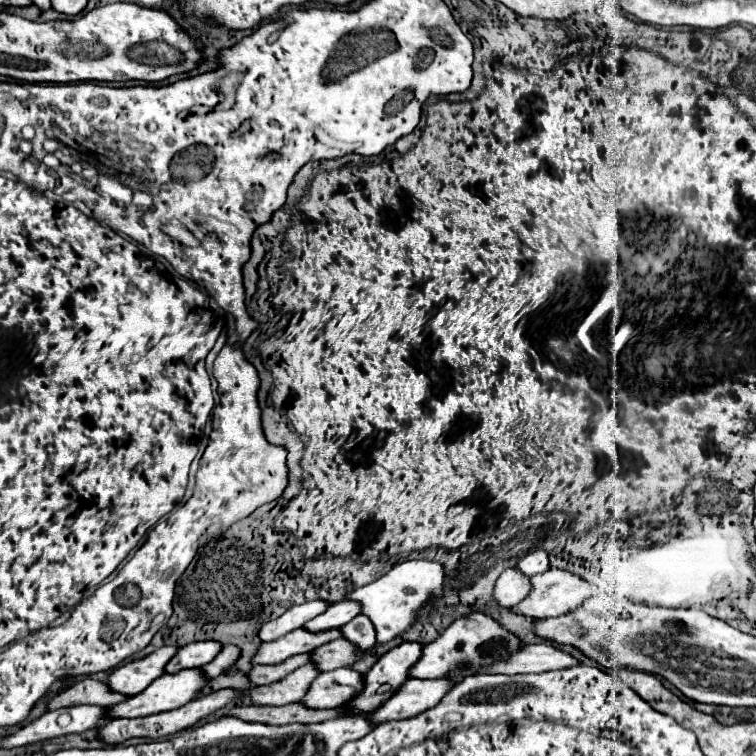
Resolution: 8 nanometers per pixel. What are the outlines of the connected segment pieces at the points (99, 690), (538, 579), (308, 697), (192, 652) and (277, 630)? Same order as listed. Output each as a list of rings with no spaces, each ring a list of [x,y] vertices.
[[[83,679],[75,685],[71,685],[69,689],[65,689],[63,693],[55,695],[47,709],[55,711],[55,709],[63,709],[63,707],[73,707],[73,705],[99,705],[99,707],[107,707],[113,703],[119,703],[121,699],[125,699],[125,695],[117,695],[113,691],[109,691],[109,687],[103,687],[101,681],[97,679]]]
[[[549,569],[531,579],[529,595],[511,611],[529,619],[557,617],[565,615],[565,611],[573,611],[573,607],[579,607],[581,601],[593,593],[595,587],[585,579],[569,571]]]
[[[349,667],[319,673],[299,703],[309,709],[335,709],[353,699],[353,695],[359,689],[361,689],[361,673]]]
[[[189,643],[189,647],[181,647],[177,655],[165,665],[165,673],[179,673],[183,669],[195,669],[215,659],[221,643]]]
[[[307,601],[303,605],[293,605],[291,609],[287,609],[281,617],[267,621],[261,629],[259,629],[259,639],[261,641],[273,641],[279,639],[299,627],[303,627],[309,619],[313,619],[315,615],[321,615],[327,609],[327,601]]]

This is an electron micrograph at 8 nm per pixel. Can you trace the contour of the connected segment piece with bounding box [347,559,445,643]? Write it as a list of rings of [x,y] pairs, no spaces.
[[[409,559],[397,563],[389,573],[385,573],[377,581],[353,589],[347,595],[347,599],[357,601],[361,605],[361,615],[371,619],[377,633],[377,643],[387,643],[395,639],[399,633],[403,633],[417,619],[417,611],[425,605],[425,601],[437,595],[437,591],[441,591],[443,579],[445,579],[443,567],[437,561]]]

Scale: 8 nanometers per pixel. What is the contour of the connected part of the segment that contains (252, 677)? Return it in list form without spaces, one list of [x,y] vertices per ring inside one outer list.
[[[309,653],[291,657],[279,665],[253,665],[251,671],[247,673],[247,677],[253,685],[269,685],[269,683],[283,679],[285,675],[289,675],[291,671],[295,671],[297,667],[301,667],[305,663],[309,663]]]

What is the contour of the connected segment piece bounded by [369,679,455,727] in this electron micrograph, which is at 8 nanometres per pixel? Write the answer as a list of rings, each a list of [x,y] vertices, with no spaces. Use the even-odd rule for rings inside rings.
[[[407,679],[383,705],[379,705],[369,721],[377,727],[379,723],[393,719],[415,717],[439,703],[439,699],[453,687],[445,679]]]

